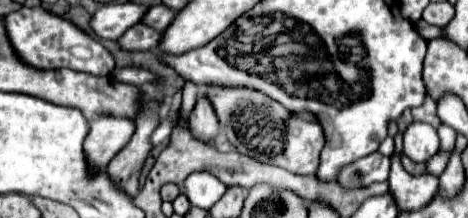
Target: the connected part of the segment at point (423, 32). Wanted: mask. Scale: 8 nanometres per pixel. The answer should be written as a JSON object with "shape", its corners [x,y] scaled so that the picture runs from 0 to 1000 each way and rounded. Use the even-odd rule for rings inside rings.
{"shape":[[[897,83],[893,101],[885,101],[885,128],[889,128],[889,147],[893,147],[906,183],[936,174],[936,156],[940,156],[940,128],[936,128],[936,119],[919,119],[919,110],[915,110],[915,101],[906,101],[902,83]]]}

